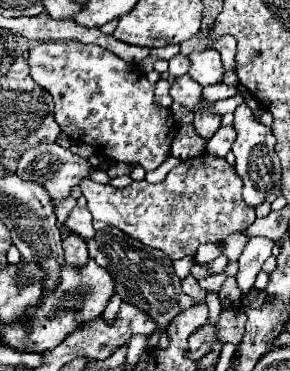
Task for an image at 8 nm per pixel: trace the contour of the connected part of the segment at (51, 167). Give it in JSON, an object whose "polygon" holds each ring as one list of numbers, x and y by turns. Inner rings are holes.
{"polygon":[[45,143,45,145,37,145,21,155,17,175,25,181,33,181,33,183,41,185,43,189,47,189,47,193,49,193,49,197,53,197,53,201,63,201,71,195,73,187,77,187,81,183,81,179,87,179,91,175,91,171,97,171,97,169,85,157,75,155,57,143,53,143,53,145]]}

